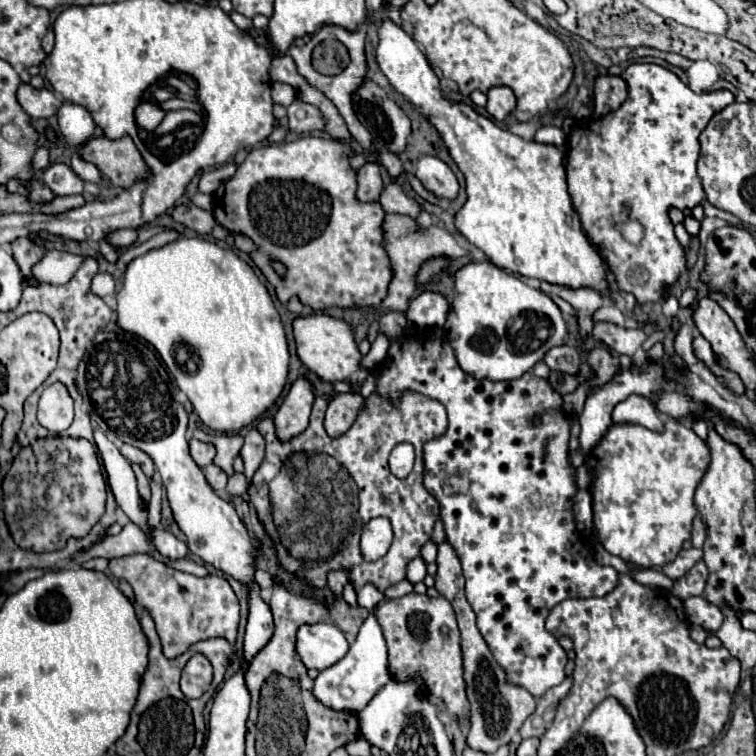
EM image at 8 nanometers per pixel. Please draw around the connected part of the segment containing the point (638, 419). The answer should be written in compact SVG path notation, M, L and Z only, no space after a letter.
M632 394L628 396L628 400L618 404L614 408L612 420L614 424L640 424L654 432L664 430L664 422L658 416L654 400L646 396L638 396L638 394Z

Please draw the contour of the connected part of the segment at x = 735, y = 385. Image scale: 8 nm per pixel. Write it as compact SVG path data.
M724 368L724 374L720 374L720 370L712 370L716 376L722 376L722 378L728 378L728 382L724 382L732 392L736 392L736 394L744 394L746 392L746 388L744 388L744 384L740 382L740 378L736 378L736 374L732 374L728 368Z

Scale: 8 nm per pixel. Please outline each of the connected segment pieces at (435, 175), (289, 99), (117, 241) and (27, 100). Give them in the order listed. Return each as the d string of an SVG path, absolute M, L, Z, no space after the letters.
M420 158L416 176L424 184L424 188L430 190L436 198L456 200L460 190L458 180L456 176L452 176L452 170L438 158Z
M272 84L272 102L280 104L280 106L290 106L296 100L296 94L292 90L292 86L288 84Z
M116 230L116 234L110 234L106 240L114 246L130 246L138 238L136 230Z
M22 84L18 88L18 104L32 116L32 118L50 118L62 106L62 98L56 98L54 92L42 88L36 90L30 84Z

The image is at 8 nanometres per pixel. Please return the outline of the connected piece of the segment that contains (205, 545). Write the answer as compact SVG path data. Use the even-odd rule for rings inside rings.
M100 330L96 334L96 338L92 340L92 350L84 356L82 360L82 368L80 372L84 374L84 390L90 396L94 410L98 412L98 416L108 424L110 430L114 430L118 434L118 438L126 444L132 444L140 450L144 450L156 464L164 488L168 492L168 500L174 512L174 520L178 524L178 528L188 536L188 548L192 550L192 554L200 556L206 564L212 564L214 568L234 576L240 582L246 582L252 592L250 592L250 616L248 616L248 624L246 624L246 634L244 634L244 662L242 662L242 670L246 670L248 662L266 646L266 642L272 638L274 634L274 624L272 624L272 612L268 608L268 604L260 598L258 594L258 586L254 582L254 558L256 558L256 542L248 536L244 522L240 520L240 516L236 514L232 502L222 500L214 494L214 490L208 486L208 482L204 482L204 474L202 470L196 466L196 462L192 460L190 452L188 452L188 440L186 440L186 426L188 426L188 414L184 410L184 406L180 402L174 400L174 384L166 372L166 366L162 364L162 360L158 358L156 350L152 344L148 344L144 338L130 334L130 332L106 332Z

